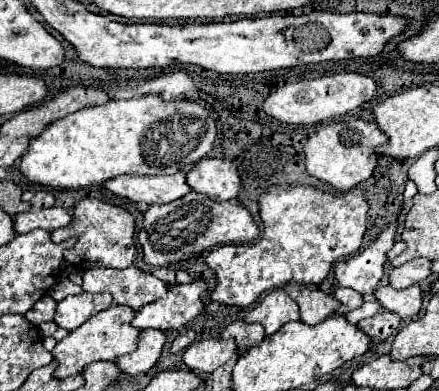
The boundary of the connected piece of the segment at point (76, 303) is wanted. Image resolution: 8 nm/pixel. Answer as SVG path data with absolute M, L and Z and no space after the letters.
M82 292L78 296L68 296L62 302L58 302L56 308L56 316L54 322L72 332L78 326L82 326L88 318L92 318L94 314L110 308L112 304L112 296L110 294L90 294L90 292Z

